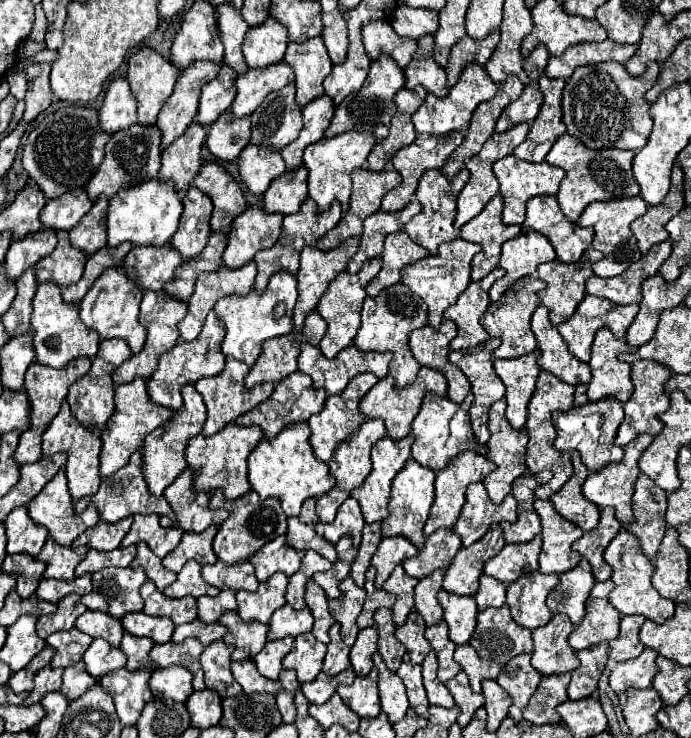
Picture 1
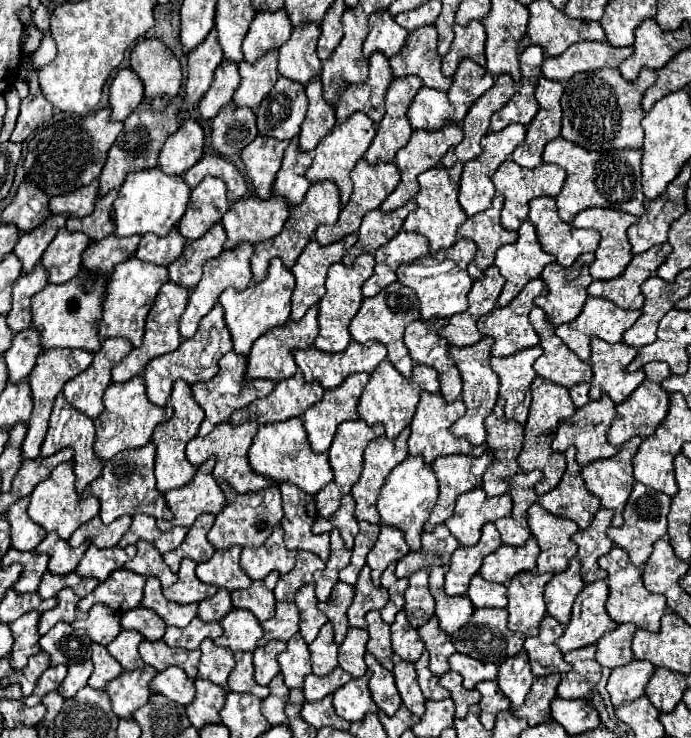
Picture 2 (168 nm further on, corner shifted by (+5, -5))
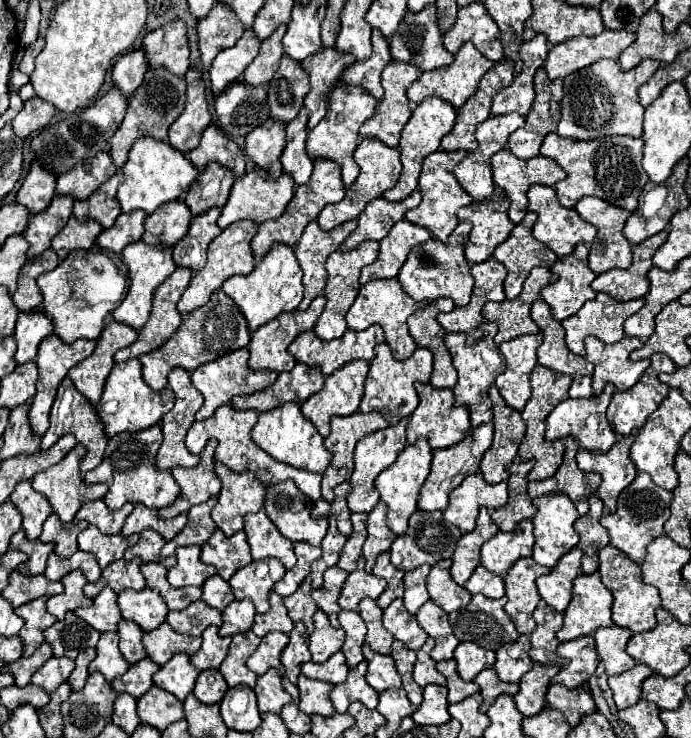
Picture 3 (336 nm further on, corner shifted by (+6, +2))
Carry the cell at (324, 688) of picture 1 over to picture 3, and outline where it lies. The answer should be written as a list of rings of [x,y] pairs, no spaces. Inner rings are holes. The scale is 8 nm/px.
[[[342,651],[334,653],[328,661],[324,663],[314,663],[314,661],[308,661],[302,665],[302,673],[306,677],[312,677],[312,679],[322,679],[322,681],[328,681],[328,683],[342,683],[346,681],[346,675],[348,675],[348,665],[346,665],[346,657]]]

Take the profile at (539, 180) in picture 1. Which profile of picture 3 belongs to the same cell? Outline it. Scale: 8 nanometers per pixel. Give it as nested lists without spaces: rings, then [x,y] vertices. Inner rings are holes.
[[[502,149],[496,155],[492,155],[492,181],[494,181],[494,185],[502,187],[506,191],[508,199],[510,199],[508,215],[510,215],[512,223],[520,223],[524,219],[524,215],[528,213],[526,193],[528,193],[530,185],[542,183],[542,185],[550,185],[552,187],[564,177],[566,177],[566,171],[554,159],[548,159],[548,157],[542,157],[542,155],[532,157],[532,159],[518,159],[508,149]]]

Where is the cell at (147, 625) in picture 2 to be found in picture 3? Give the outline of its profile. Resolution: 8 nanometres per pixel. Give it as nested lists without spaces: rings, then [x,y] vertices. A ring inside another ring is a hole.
[[[146,587],[142,591],[124,591],[118,595],[118,605],[126,621],[134,621],[142,631],[152,631],[166,621],[168,607],[158,589]]]

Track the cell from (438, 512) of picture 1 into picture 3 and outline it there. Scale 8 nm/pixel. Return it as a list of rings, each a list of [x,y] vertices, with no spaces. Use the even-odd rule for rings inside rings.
[[[482,423],[470,431],[468,437],[464,437],[460,443],[446,447],[446,449],[436,449],[434,459],[432,459],[432,469],[428,479],[424,481],[424,487],[420,489],[418,495],[418,507],[422,511],[444,511],[448,505],[448,493],[458,487],[470,473],[478,471],[480,459],[486,453],[486,449],[492,443],[492,423]]]

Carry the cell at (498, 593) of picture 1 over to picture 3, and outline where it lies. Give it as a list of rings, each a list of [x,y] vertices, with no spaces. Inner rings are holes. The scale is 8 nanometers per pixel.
[[[478,565],[478,569],[472,573],[472,577],[464,583],[464,587],[474,595],[474,593],[482,593],[486,597],[494,597],[500,599],[504,597],[506,589],[504,589],[504,579],[496,573],[490,573],[488,569],[484,569],[482,565]]]

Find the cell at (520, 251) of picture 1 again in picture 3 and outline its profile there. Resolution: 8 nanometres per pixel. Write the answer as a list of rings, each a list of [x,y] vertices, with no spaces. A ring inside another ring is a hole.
[[[528,211],[524,221],[514,225],[510,237],[496,247],[494,257],[506,265],[508,277],[504,281],[506,299],[514,299],[522,291],[522,283],[532,267],[544,265],[552,267],[554,255],[532,237],[532,225],[536,223],[536,213]]]

